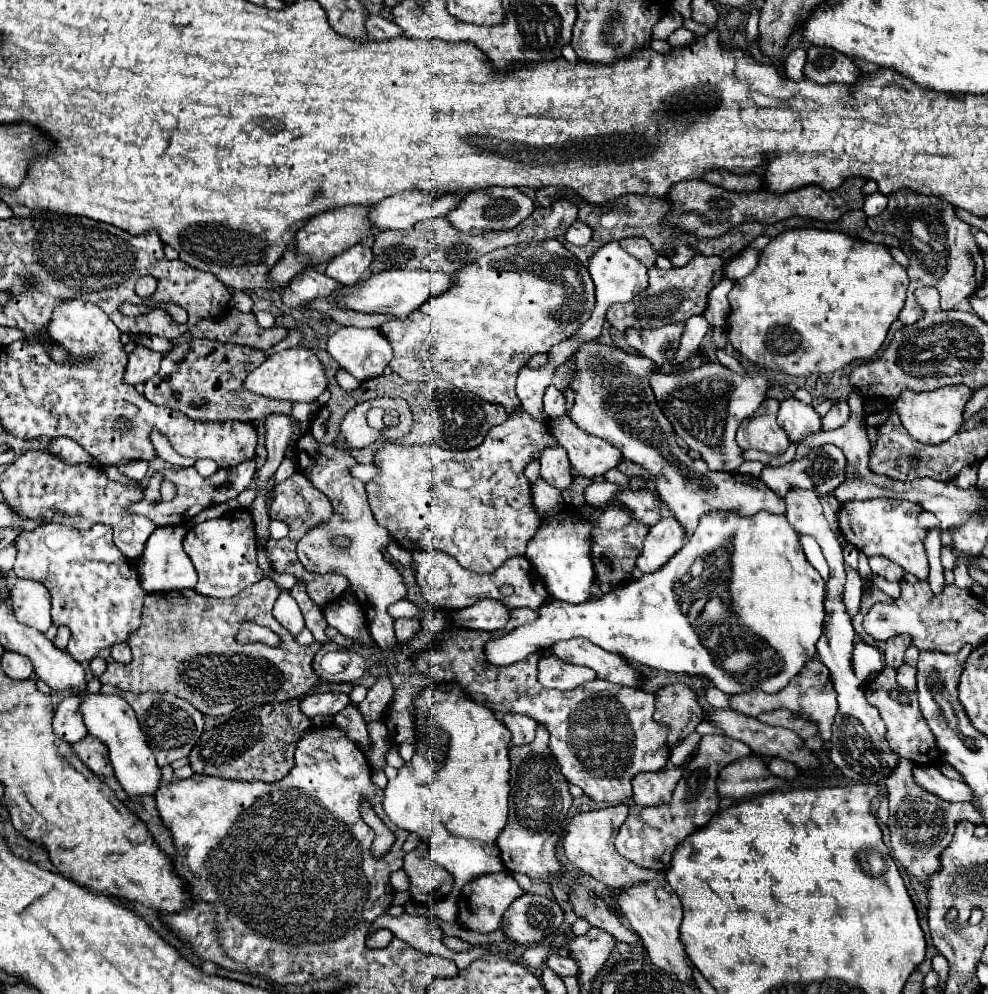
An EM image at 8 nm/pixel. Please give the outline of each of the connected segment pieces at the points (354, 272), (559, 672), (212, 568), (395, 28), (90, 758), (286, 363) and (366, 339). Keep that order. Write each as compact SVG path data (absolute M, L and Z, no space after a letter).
M358 242L350 246L348 250L344 250L342 254L334 256L326 266L326 274L334 278L336 282L348 286L348 284L358 282L370 264L372 264L370 246L364 242Z
M552 656L540 658L538 672L540 672L538 682L544 684L544 688L554 688L554 690L562 690L562 692L578 688L596 678L594 670L558 662L558 658L552 658Z
M230 510L218 520L194 524L184 538L184 550L198 572L198 584L194 588L198 594L212 598L232 598L264 578L256 558L256 534L248 510Z
M370 14L366 20L366 28L368 28L368 36L374 40L390 40L390 38L398 38L404 36L402 28L390 20L380 18L378 14Z
M86 736L80 742L76 742L74 752L78 754L78 758L98 776L110 778L112 776L112 766L110 766L110 758L106 758L106 746L102 746L102 742L98 742L94 736Z
M290 348L266 358L266 362L262 362L254 372L246 376L244 388L252 394L260 394L274 400L290 400L294 404L314 402L326 390L326 376L322 364L308 348Z
M340 328L330 336L326 352L360 382L380 376L392 358L390 342L374 328Z

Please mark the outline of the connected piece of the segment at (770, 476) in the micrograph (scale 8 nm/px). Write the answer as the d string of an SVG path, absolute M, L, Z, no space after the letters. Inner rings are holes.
M822 444L820 448L812 448L810 454L804 456L802 460L794 460L780 468L764 468L760 480L778 496L786 496L792 484L806 490L814 490L816 494L830 494L834 488L838 488L846 480L846 458L842 450L836 448L834 444Z

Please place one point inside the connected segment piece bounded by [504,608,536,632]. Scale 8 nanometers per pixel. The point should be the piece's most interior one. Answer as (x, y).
(519, 616)

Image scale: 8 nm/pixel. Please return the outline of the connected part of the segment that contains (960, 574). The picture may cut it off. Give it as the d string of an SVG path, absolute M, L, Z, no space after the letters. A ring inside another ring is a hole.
M958 562L958 568L954 570L954 576L956 576L956 586L958 588L964 588L964 590L970 590L970 584L972 584L972 578L966 570L966 566L962 566L962 562Z

